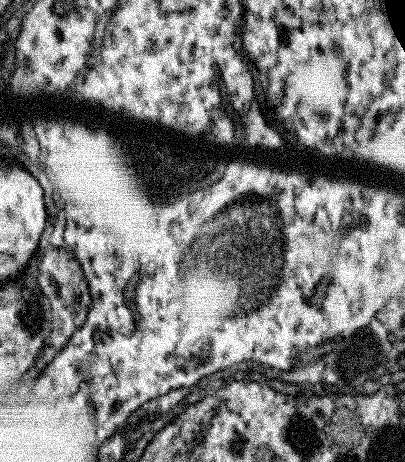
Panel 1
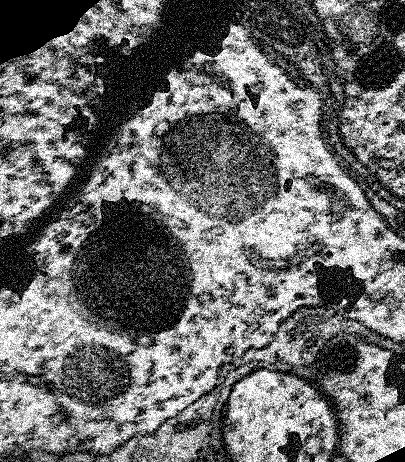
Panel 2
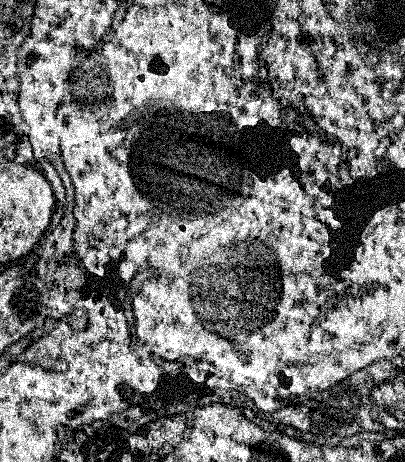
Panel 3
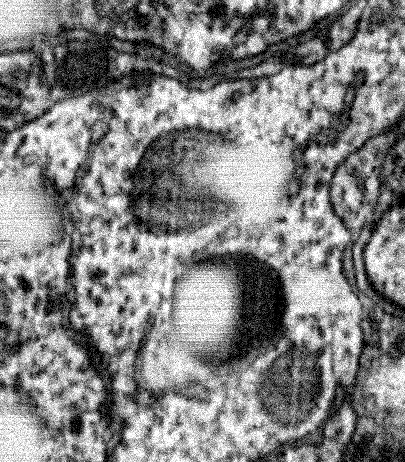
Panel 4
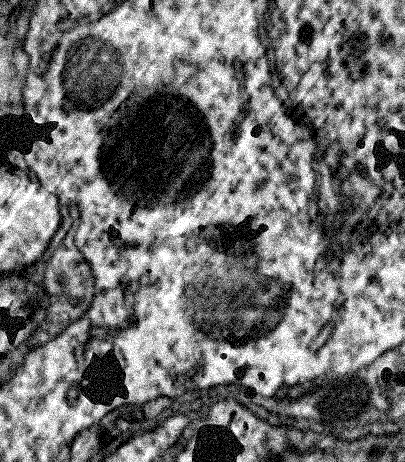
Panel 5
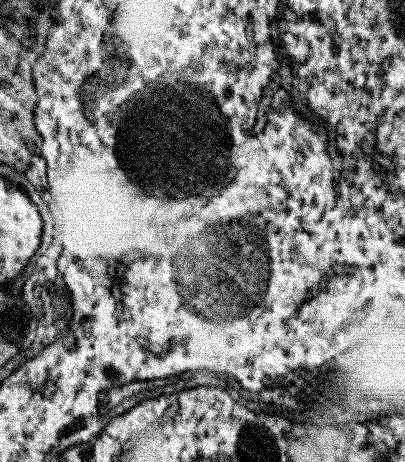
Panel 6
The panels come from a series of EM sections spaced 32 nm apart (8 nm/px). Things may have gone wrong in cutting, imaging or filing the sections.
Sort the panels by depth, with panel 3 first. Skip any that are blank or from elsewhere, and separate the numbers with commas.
3, 6, 2, 1, 5, 4

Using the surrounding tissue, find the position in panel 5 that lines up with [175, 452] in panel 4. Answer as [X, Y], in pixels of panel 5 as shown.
[206, 4]

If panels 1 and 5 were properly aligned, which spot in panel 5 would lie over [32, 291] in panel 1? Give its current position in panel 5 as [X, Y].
[35, 285]

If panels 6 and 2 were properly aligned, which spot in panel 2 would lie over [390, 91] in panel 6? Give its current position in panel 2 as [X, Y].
[24, 131]

